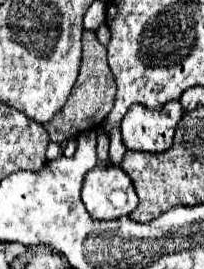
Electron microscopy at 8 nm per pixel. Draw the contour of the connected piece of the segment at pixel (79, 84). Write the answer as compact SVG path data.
M84 31L84 35L82 35L82 65L80 65L80 73L74 83L74 89L72 89L66 105L62 107L62 111L58 111L58 117L52 117L44 125L44 129L50 135L50 141L62 145L70 137L76 137L84 131L98 127L106 119L106 115L112 111L114 97L116 97L116 83L114 83L114 77L108 67L106 47L100 45L94 31Z

